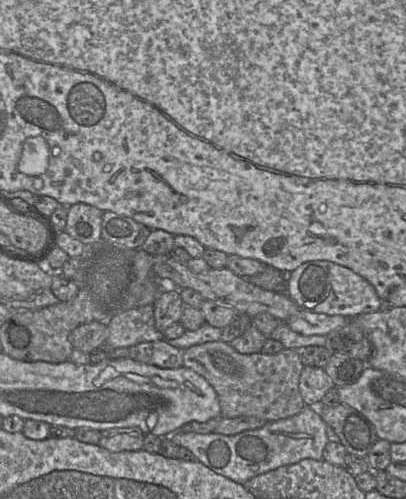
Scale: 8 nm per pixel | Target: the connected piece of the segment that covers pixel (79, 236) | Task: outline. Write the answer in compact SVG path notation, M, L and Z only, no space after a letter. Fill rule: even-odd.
M77 203L69 207L65 231L87 247L102 243L103 211L86 203Z

